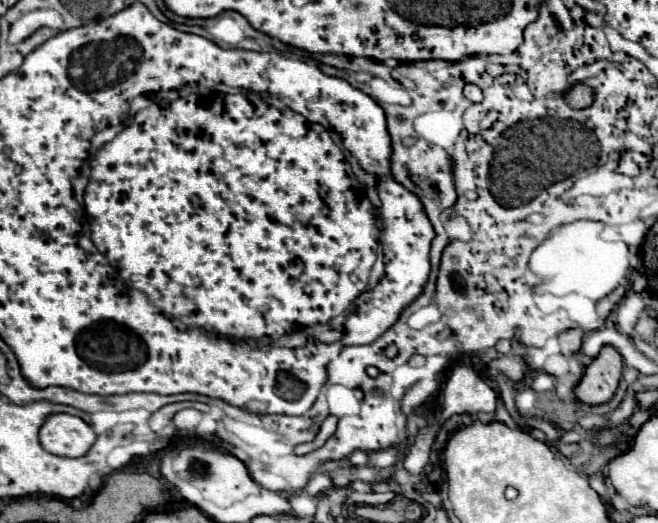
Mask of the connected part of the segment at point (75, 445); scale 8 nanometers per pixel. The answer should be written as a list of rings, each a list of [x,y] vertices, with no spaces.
[[[52,414],[40,428],[40,444],[46,452],[66,458],[84,456],[96,440],[94,430],[78,416]]]

